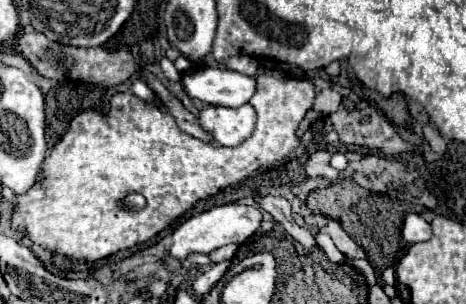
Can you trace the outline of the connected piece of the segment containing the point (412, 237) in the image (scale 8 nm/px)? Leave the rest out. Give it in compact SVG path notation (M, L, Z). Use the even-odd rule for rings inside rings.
M408 214L406 220L404 220L404 226L402 226L402 238L408 242L408 244L416 244L416 242L424 242L432 236L432 230L430 230L430 224L420 218L418 214Z

